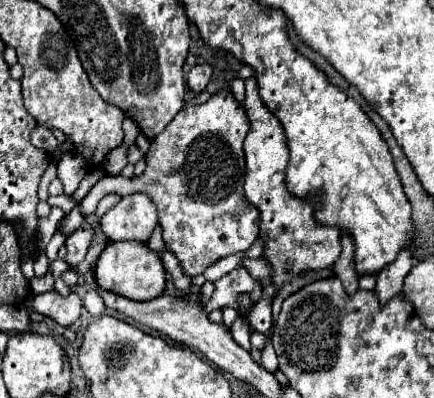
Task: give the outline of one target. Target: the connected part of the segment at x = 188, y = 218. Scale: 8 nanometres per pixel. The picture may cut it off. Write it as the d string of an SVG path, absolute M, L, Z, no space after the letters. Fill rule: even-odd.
M231 88L217 90L201 106L183 108L167 124L167 128L151 140L151 148L145 156L145 172L133 180L125 180L121 176L103 176L81 200L83 216L91 216L97 202L109 192L117 192L119 196L127 196L131 192L147 194L157 206L165 246L179 258L185 274L189 276L201 274L205 268L229 254L249 250L259 238L261 224L259 210L255 210L255 206L251 206L243 194L243 142L249 134L249 128L251 122ZM185 166L189 168L187 176L181 174ZM193 178L199 180L197 192L191 188Z

